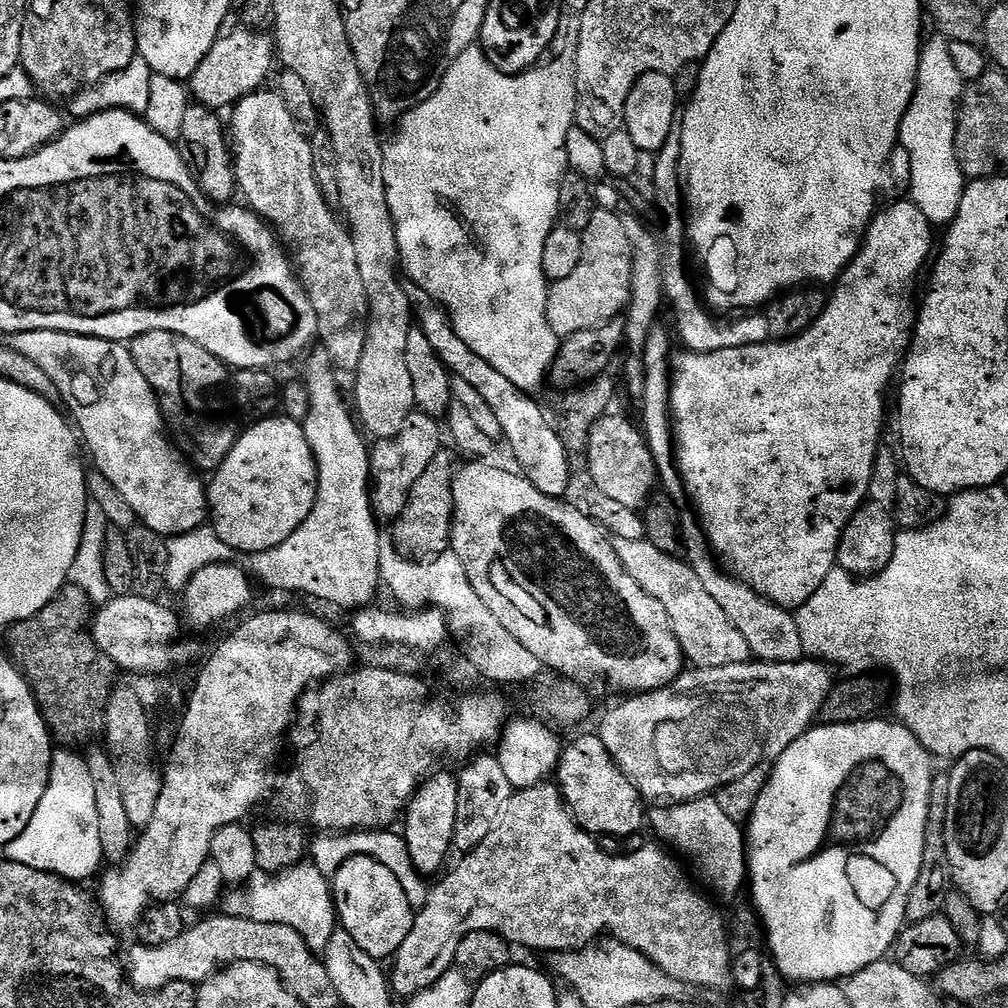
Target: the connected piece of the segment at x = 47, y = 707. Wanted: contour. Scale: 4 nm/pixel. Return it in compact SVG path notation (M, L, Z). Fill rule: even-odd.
M69 582L37 616L31 616L29 620L12 625L6 632L8 655L12 657L12 663L28 679L28 685L32 687L32 693L38 702L40 713L44 715L48 731L52 733L53 741L60 746L88 746L95 741L92 740L95 736L99 737L103 733L104 712L108 709L108 699L111 698L113 687L117 683L116 665L96 645L96 639L88 629L93 612L94 605L86 590L78 590L78 586Z

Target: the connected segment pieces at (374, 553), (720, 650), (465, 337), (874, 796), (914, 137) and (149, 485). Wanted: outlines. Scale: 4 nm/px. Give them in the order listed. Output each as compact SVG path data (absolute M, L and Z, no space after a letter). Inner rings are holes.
M316 351L303 361L302 376L310 398L310 410L302 423L310 450L316 456L318 474L314 510L310 510L306 522L302 522L302 526L298 526L286 542L277 548L249 555L246 568L268 588L277 588L280 592L301 592L316 600L337 604L340 608L359 610L369 607L375 601L372 599L376 591L382 588L382 533L370 499L370 448L367 443L364 445L365 433L358 427L349 405L348 408L344 405L332 359L327 352Z
M646 538L643 540L612 540L612 548L618 554L622 566L650 594L650 598L658 598L666 608L668 625L674 630L680 648L684 651L684 659L689 665L698 668L717 668L727 664L746 664L753 659L750 646L746 646L746 638L738 631L738 626L726 618L726 613L710 593L702 586L698 574L694 574L691 564L683 559L667 556L658 550Z
M479 46L468 48L465 55L461 56L459 61L452 66L452 71L444 75L444 81L438 86L438 90L426 102L422 102L417 111L407 112L403 120L399 121L398 128L400 133L397 134L396 140L387 141L384 148L384 161L382 162L382 174L386 178L386 198L390 206L390 214L392 221L396 227L396 245L400 251L399 267L402 269L403 275L409 281L418 286L422 286L422 290L433 296L437 303L448 313L448 317L452 322L454 331L462 338L462 342L466 344L478 356L485 359L494 369L498 370L503 377L508 378L510 382L518 386L522 391L532 394L536 391L535 388L540 388L549 379L552 371L552 363L556 357L556 352L560 348L560 340L554 334L554 330L550 330L548 325L548 289L550 281L545 278L542 270L542 250L546 247L546 238L550 238L553 228L557 227L558 217L560 215L560 183L563 182L566 173L569 171L568 159L566 158L566 134L570 134L570 130L574 127L576 118L576 69L573 61L568 60L552 60L541 63L539 66L533 67L531 70L521 72L518 76L507 76L505 72L499 72L495 66L488 61L484 54L484 49Z
M892 718L880 719L859 720L853 724L820 724L804 732L802 738L793 742L772 764L772 776L758 798L758 806L754 806L746 828L751 899L764 925L768 951L772 954L775 971L780 971L779 975L785 981L797 980L795 983L800 986L843 982L866 970L866 966L885 959L893 951L897 938L906 927L906 902L910 898L910 890L914 890L914 882L918 882L918 870L922 870L934 757L924 749L922 742L918 742L918 738L914 738L907 726Z
M936 34L920 49L916 93L904 115L898 141L899 147L910 154L911 203L926 214L933 226L951 224L964 197L966 177L956 157L956 118L965 91L966 81L958 74L958 66L954 66L948 37Z
M30 330L11 333L6 344L23 357L30 358L30 362L38 365L38 370L44 371L50 377L50 382L58 386L61 401L67 404L68 400L67 411L70 416L72 411L71 419L86 448L88 443L88 448L92 451L92 460L96 463L93 465L118 488L143 527L154 530L159 536L171 538L201 527L209 519L205 481L202 482L195 476L197 473L193 465L181 455L177 445L170 439L164 413L160 411L160 404L156 401L156 392L150 382L146 382L131 351L123 343L99 340L93 336L75 336L69 332Z

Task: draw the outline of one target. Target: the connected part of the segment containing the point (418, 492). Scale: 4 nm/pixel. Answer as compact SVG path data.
M441 450L434 454L430 466L410 490L410 498L402 514L394 521L396 529L390 533L391 539L400 555L409 560L427 561L447 553L452 538L452 515L454 514L454 490L452 483L458 471L457 453L452 450Z

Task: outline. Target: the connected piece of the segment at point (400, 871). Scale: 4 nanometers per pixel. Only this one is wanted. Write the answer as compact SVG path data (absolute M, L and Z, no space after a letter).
M361 830L358 832L342 832L339 834L320 834L317 840L310 844L310 862L326 877L333 877L336 871L348 860L359 856L374 858L374 862L382 862L386 870L394 873L402 890L406 890L406 898L413 910L426 906L430 884L420 871L410 862L410 850L406 846L403 835L396 830Z

